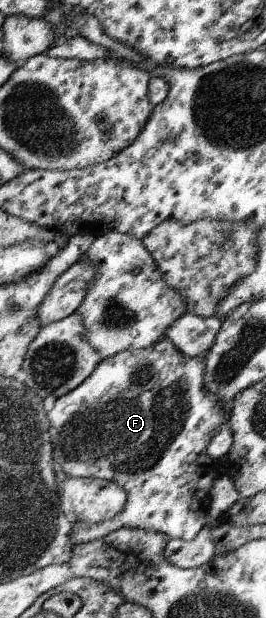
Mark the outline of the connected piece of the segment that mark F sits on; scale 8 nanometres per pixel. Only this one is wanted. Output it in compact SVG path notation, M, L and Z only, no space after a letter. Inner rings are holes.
M162 338L152 347L125 350L111 357L102 359L97 366L96 371L81 384L68 394L61 396L54 403L54 407L49 411L50 432L53 437L53 457L62 466L64 472L69 477L92 477L93 479L106 479L114 481L121 486L128 495L125 509L109 521L101 523L90 523L80 520L74 521L73 541L75 547L78 545L89 543L91 540L101 539L109 534L109 532L117 531L121 528L135 528L151 530L154 532L164 533L171 536L172 539L181 538L191 541L196 538L201 528L206 525L206 518L209 506L209 492L213 490L213 484L216 483L218 477L224 476L223 465L215 458L209 455L209 444L212 443L213 436L217 435L217 430L226 422L228 422L231 414L223 409L223 404L219 403L219 396L205 389L205 364L206 357L188 356L181 351L173 341L168 338Z

